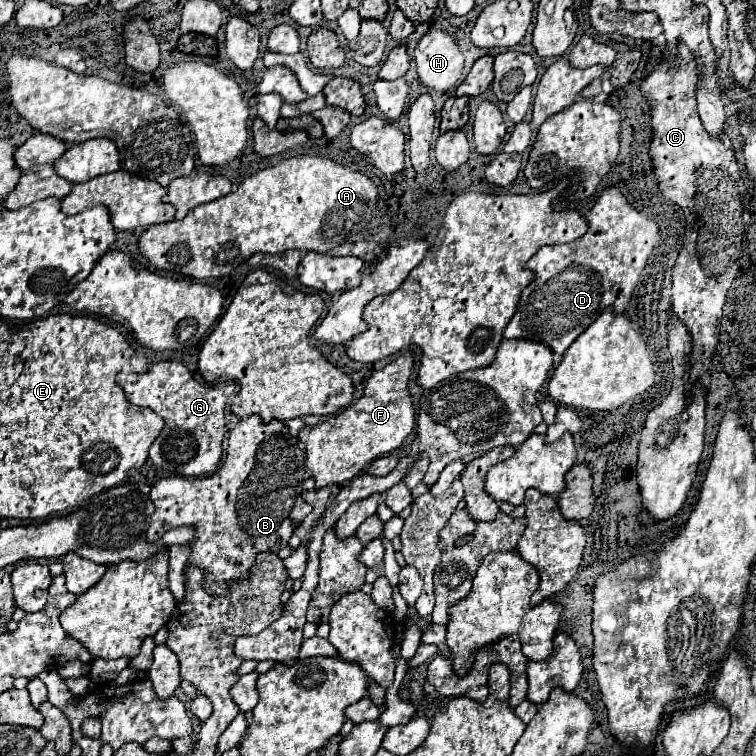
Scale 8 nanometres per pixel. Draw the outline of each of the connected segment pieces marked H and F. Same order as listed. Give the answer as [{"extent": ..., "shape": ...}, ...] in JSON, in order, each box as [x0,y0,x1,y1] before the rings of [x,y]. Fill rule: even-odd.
[{"extent":[414,29,464,93],"shape":[[[432,29],[422,37],[414,49],[414,61],[420,83],[440,93],[458,83],[464,67],[464,55],[456,41],[440,29]]]},{"extent":[298,351,416,489],"shape":[[[406,351],[384,369],[374,371],[366,381],[360,399],[344,407],[340,413],[328,417],[314,427],[302,427],[298,439],[306,445],[306,467],[312,471],[316,489],[326,485],[344,485],[354,479],[368,463],[398,449],[412,433],[416,417],[408,393],[408,379],[412,373],[412,353]]]}]

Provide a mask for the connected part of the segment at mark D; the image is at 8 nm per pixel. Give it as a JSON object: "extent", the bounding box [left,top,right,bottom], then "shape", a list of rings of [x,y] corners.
{"extent":[504,187,660,355],"shape":[[[616,187],[600,195],[586,221],[588,231],[582,239],[568,245],[540,247],[526,263],[534,271],[534,279],[522,291],[516,313],[506,325],[504,339],[546,343],[556,355],[562,355],[604,309],[610,307],[614,313],[626,309],[648,255],[660,239],[658,225],[636,211]]]}

